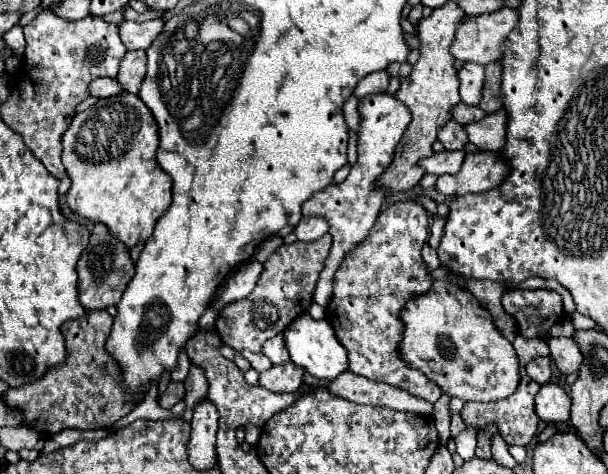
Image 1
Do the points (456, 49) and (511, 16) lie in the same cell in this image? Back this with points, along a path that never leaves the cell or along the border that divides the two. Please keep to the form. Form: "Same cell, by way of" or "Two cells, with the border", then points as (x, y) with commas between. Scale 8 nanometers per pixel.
Same cell, by way of (464, 52), (507, 27)

